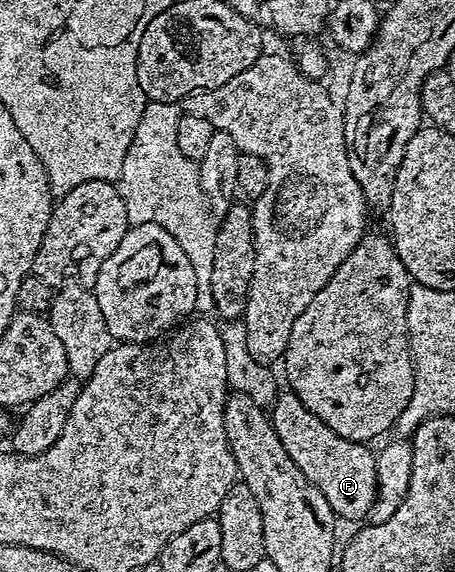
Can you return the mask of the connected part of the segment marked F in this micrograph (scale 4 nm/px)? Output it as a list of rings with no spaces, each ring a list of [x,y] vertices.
[[[292,392],[279,393],[272,407],[272,421],[280,444],[284,444],[284,452],[292,456],[292,464],[324,492],[324,500],[332,504],[339,519],[362,518],[365,514],[367,517],[373,511],[378,500],[378,460],[369,445],[336,436],[336,432],[332,432],[320,416],[304,408]]]

